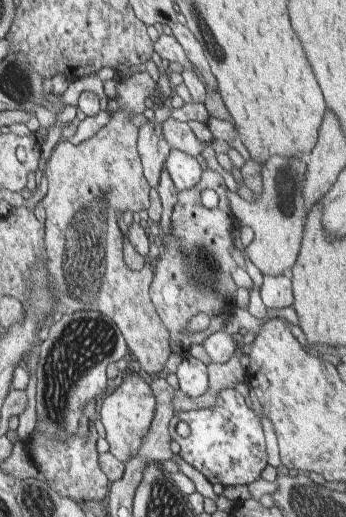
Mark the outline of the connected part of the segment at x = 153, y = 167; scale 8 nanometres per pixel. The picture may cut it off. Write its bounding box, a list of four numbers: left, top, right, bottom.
[137,120,171,190]

